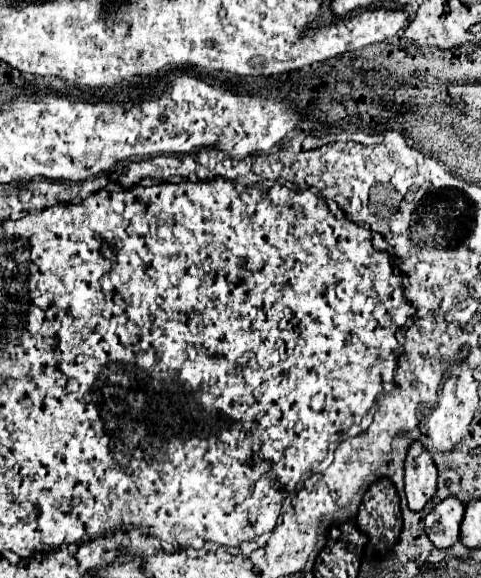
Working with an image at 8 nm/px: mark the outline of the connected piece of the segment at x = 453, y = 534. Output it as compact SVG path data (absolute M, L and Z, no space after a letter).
M447 497L433 507L425 517L425 531L435 547L445 549L459 541L459 523L463 519L465 505L457 497Z

